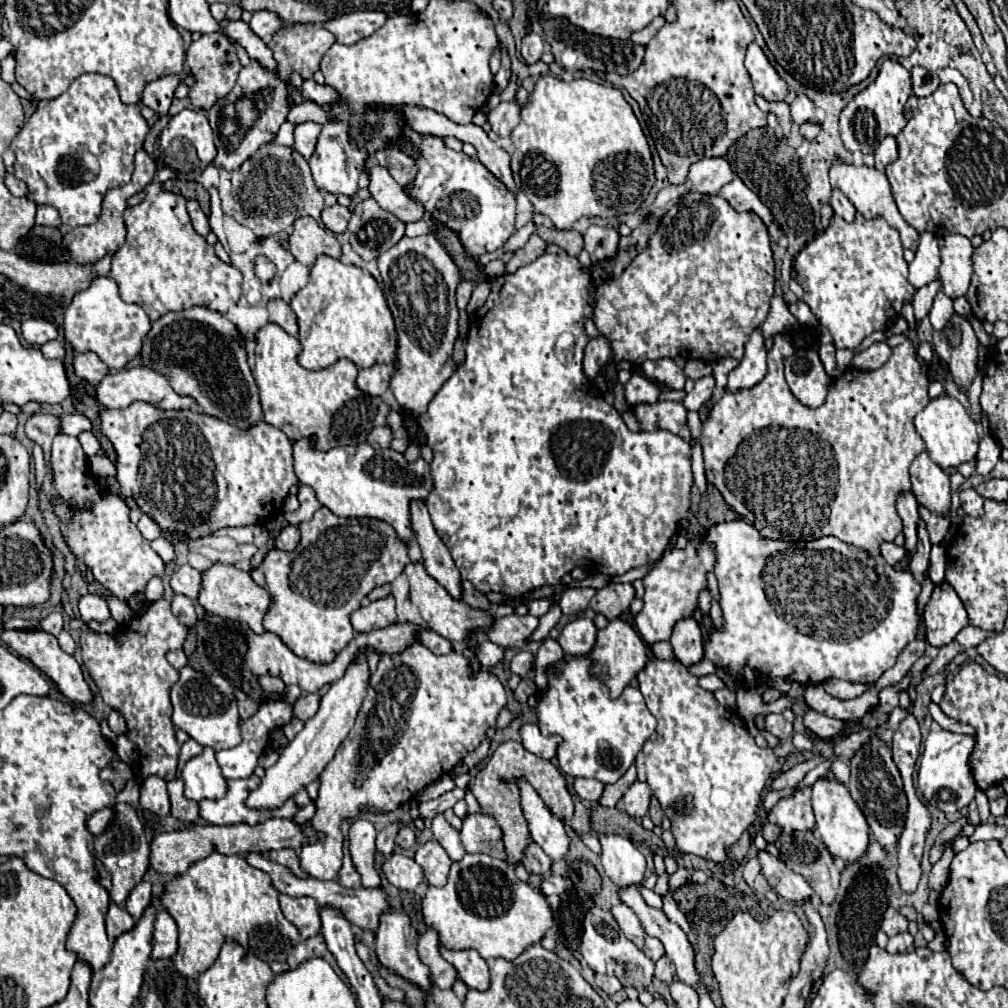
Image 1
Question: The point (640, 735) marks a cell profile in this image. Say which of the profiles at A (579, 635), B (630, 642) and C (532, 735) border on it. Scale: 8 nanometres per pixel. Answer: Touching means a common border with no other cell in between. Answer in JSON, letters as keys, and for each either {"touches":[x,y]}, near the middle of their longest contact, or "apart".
{"A":{"touches":[575,655]},"B":{"touches":[604,681]},"C":{"touches":[550,734]}}

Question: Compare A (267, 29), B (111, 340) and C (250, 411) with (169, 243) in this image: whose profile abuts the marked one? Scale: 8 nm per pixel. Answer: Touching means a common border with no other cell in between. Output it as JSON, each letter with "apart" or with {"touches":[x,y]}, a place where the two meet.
{"A":"apart","B":{"touches":[127,301]},"C":{"touches":[188,308]}}

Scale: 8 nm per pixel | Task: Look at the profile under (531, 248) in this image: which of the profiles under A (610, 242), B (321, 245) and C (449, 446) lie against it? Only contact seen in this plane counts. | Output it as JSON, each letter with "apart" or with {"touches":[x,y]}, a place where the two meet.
{"A":"apart","B":"apart","C":{"touches":[526,264]}}

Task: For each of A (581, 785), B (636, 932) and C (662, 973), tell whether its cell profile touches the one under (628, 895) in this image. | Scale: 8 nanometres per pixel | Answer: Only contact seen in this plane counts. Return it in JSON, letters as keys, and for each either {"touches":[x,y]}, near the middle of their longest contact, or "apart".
{"A":"apart","B":{"touches":[636,916]},"C":{"touches":[673,965]}}

